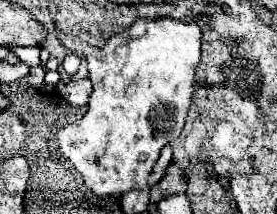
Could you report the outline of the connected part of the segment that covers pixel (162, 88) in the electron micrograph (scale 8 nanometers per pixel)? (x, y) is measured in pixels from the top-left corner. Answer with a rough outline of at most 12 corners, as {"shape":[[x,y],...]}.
{"shape":[[139,17],[83,53],[59,149],[95,195],[147,187],[179,137],[201,29]]}

